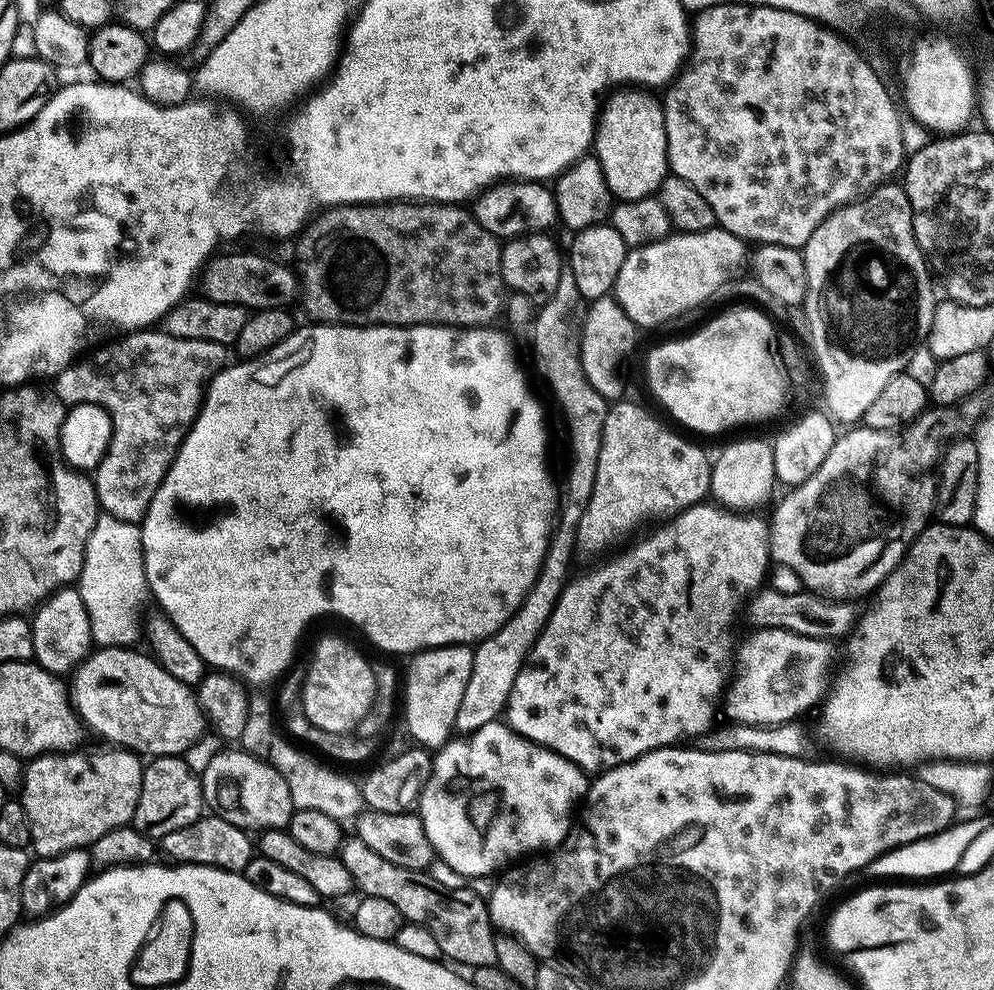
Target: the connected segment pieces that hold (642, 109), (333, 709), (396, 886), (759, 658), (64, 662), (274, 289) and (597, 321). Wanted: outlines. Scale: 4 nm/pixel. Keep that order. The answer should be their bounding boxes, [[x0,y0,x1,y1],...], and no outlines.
[[594,88,670,201],[301,636,376,733],[338,834,498,968],[728,628,834,726],[30,587,93,673],[199,252,300,310],[580,295,638,402]]

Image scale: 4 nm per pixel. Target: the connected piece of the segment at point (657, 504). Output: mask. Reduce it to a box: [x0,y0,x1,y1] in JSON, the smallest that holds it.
[577,398,712,553]

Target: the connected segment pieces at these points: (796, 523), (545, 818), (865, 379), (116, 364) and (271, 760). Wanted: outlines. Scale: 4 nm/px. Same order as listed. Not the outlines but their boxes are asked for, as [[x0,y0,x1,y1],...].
[[768,406,978,601],[418,720,589,876],[802,182,938,426],[54,330,229,524],[238,695,365,822]]

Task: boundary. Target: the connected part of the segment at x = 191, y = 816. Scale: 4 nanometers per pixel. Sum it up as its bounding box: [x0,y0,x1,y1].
[131,756,205,838]

